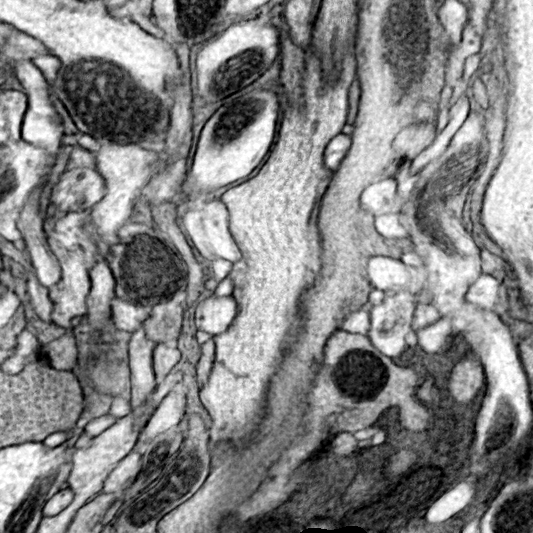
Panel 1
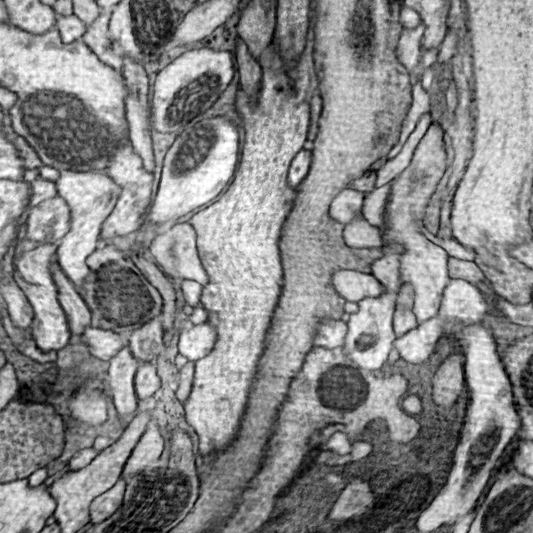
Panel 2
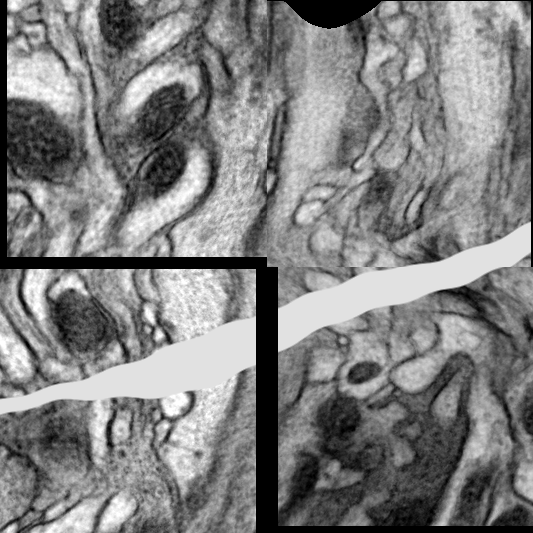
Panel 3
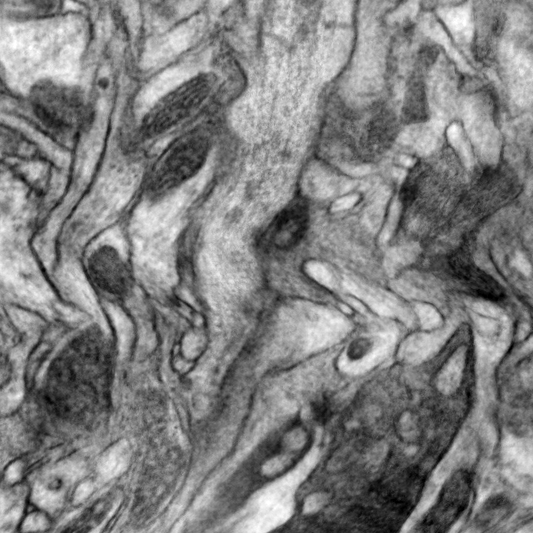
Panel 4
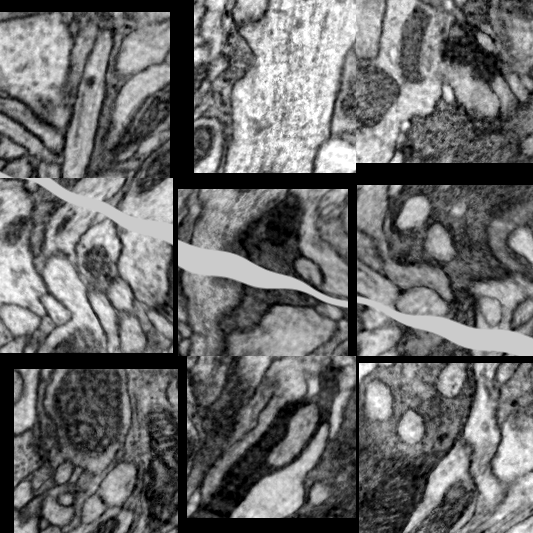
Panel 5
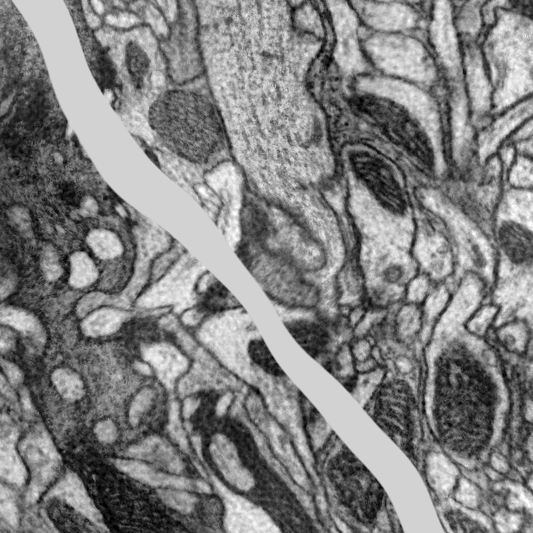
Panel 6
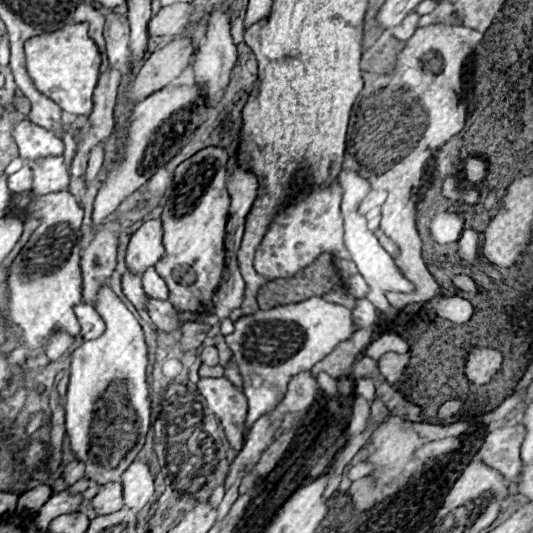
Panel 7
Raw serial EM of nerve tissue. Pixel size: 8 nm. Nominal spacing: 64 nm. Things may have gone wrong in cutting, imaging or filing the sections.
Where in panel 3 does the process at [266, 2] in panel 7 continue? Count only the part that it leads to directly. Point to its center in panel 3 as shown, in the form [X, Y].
[211, 56]

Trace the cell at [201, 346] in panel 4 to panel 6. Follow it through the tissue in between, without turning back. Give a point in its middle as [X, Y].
[361, 350]

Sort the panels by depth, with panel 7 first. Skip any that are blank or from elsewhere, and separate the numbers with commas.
7, 6, 5, 4, 3, 2, 1

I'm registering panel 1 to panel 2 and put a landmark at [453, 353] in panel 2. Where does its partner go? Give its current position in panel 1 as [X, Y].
[475, 347]

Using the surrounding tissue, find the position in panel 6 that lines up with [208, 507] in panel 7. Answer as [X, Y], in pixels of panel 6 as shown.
[343, 523]

